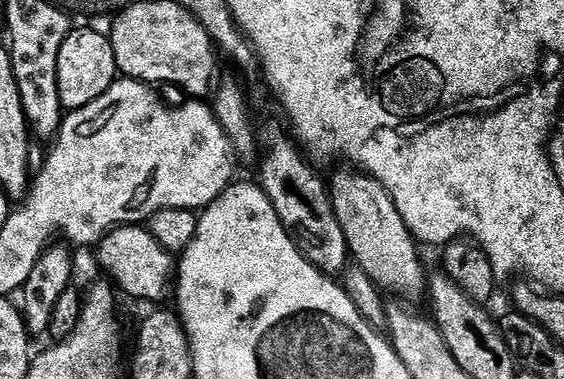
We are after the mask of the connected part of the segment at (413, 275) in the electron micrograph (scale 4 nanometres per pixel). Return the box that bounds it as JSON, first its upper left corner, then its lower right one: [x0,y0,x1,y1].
[328,167,423,289]

